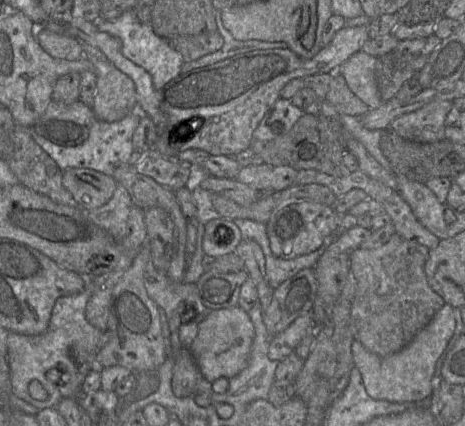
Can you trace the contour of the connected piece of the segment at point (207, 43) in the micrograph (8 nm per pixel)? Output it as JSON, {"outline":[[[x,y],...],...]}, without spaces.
{"outline":[[[204,32],[192,36],[179,36],[168,39],[182,55],[183,62],[191,62],[222,48],[223,37],[219,32]]]}

